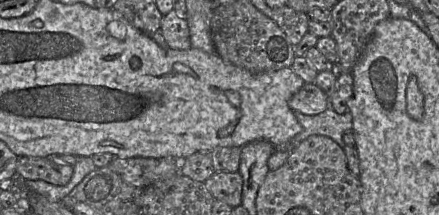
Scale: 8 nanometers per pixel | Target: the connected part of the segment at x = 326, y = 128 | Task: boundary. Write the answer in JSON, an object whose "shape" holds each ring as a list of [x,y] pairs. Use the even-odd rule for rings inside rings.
{"shape":[[[329,106],[325,111],[317,115],[305,115],[294,111],[297,120],[302,126],[302,131],[291,140],[291,149],[300,144],[306,138],[313,135],[323,135],[333,139],[342,148],[345,145],[343,135],[351,131],[352,115],[351,112],[338,114]]]}

